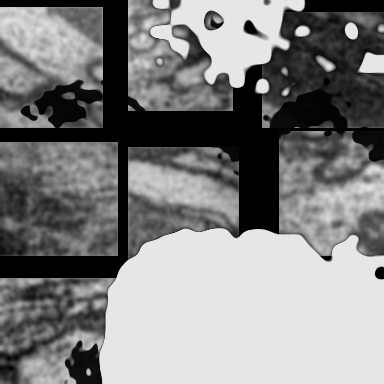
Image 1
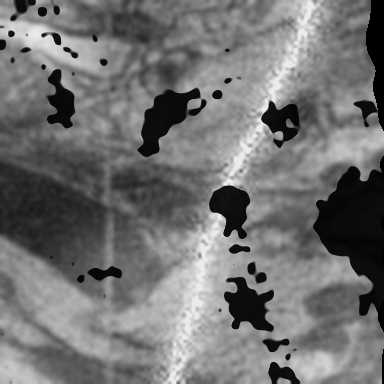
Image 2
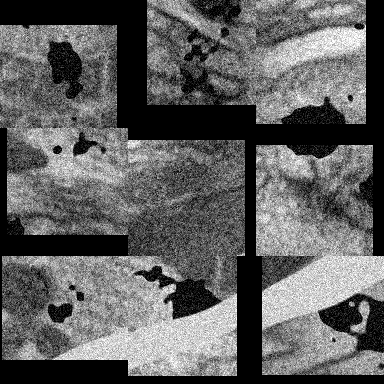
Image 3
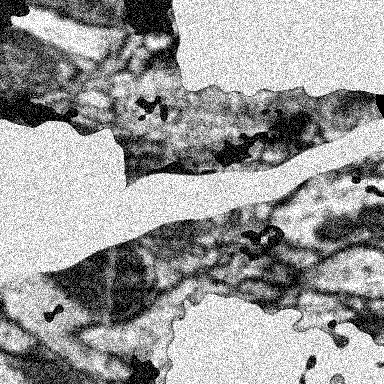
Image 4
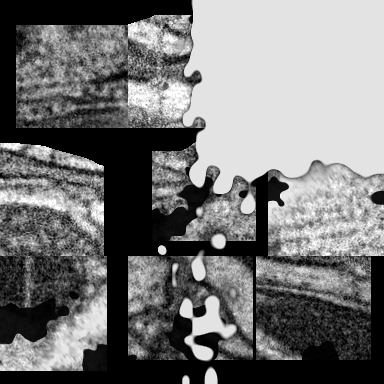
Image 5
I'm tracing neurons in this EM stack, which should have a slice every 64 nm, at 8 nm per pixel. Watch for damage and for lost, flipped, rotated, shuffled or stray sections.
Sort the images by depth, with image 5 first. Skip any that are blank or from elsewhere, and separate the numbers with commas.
5, 2, 4, 3, 1

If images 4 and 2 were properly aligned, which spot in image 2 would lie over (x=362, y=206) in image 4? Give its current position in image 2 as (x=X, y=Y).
(x=366, y=152)

